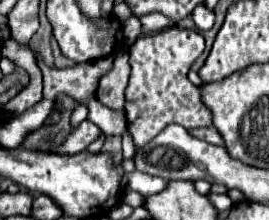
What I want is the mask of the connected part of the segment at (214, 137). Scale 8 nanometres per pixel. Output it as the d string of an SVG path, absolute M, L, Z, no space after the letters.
M210 127L210 129L194 129L194 131L190 131L194 137L198 137L198 139L206 139L208 143L212 143L212 145L220 145L220 147L224 147L224 139L222 139L222 135L214 129L214 127Z

